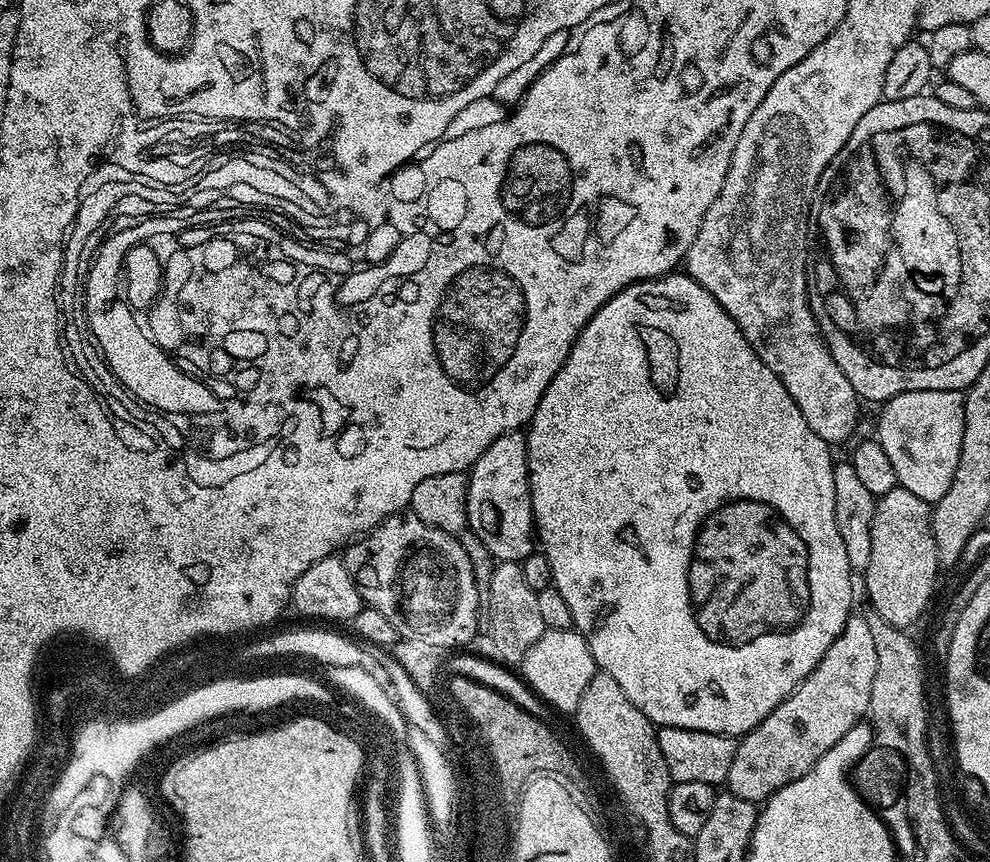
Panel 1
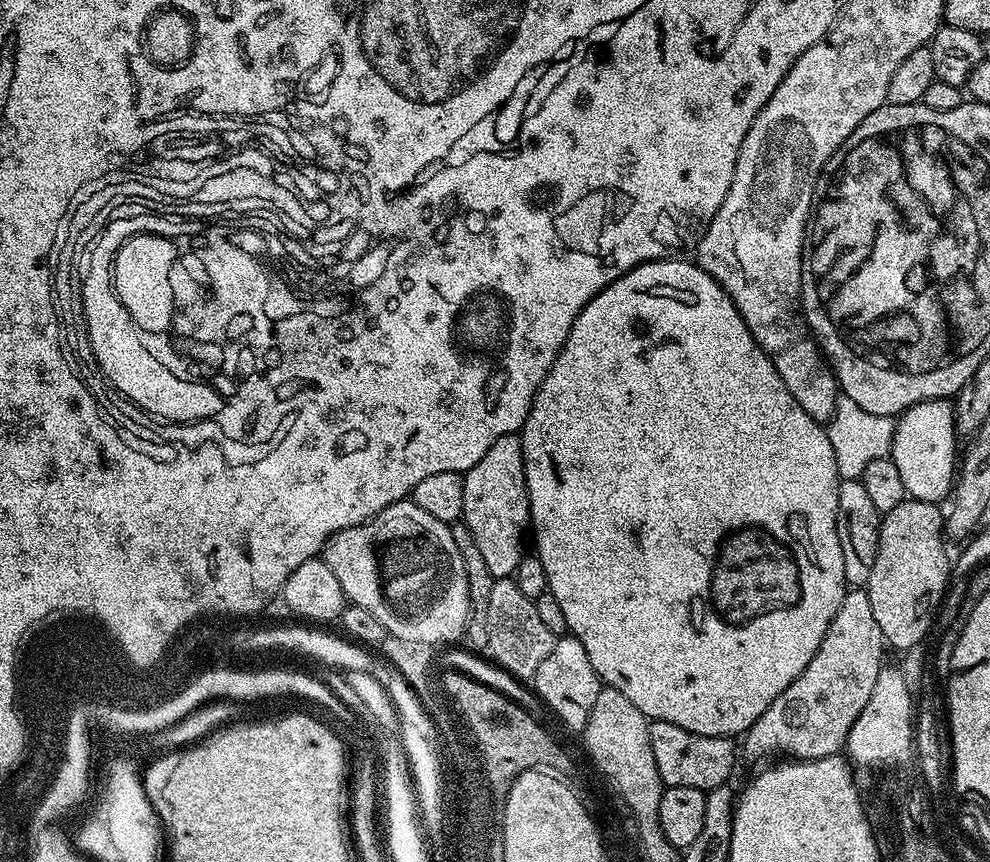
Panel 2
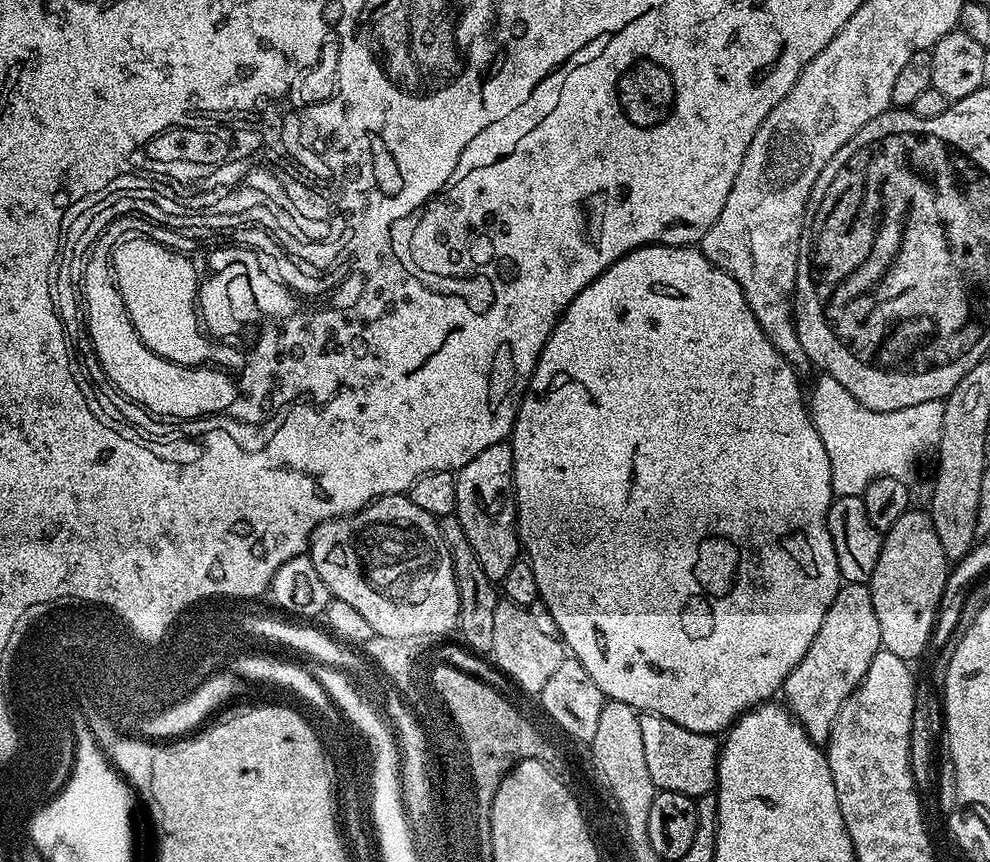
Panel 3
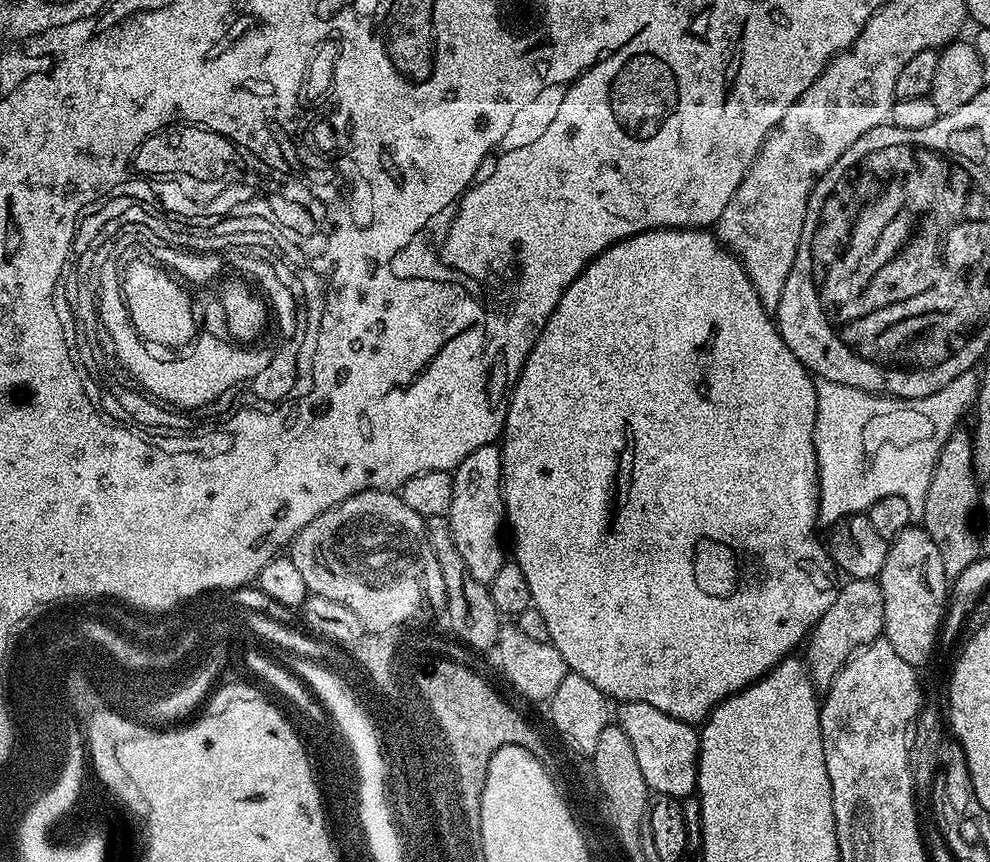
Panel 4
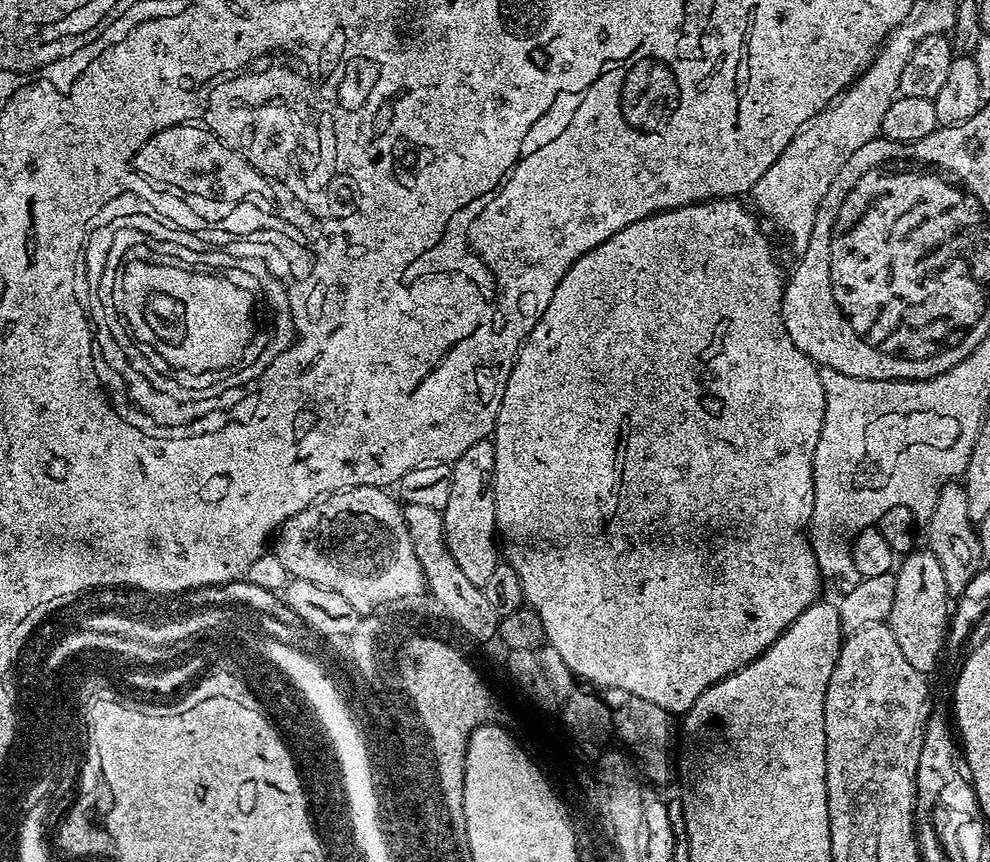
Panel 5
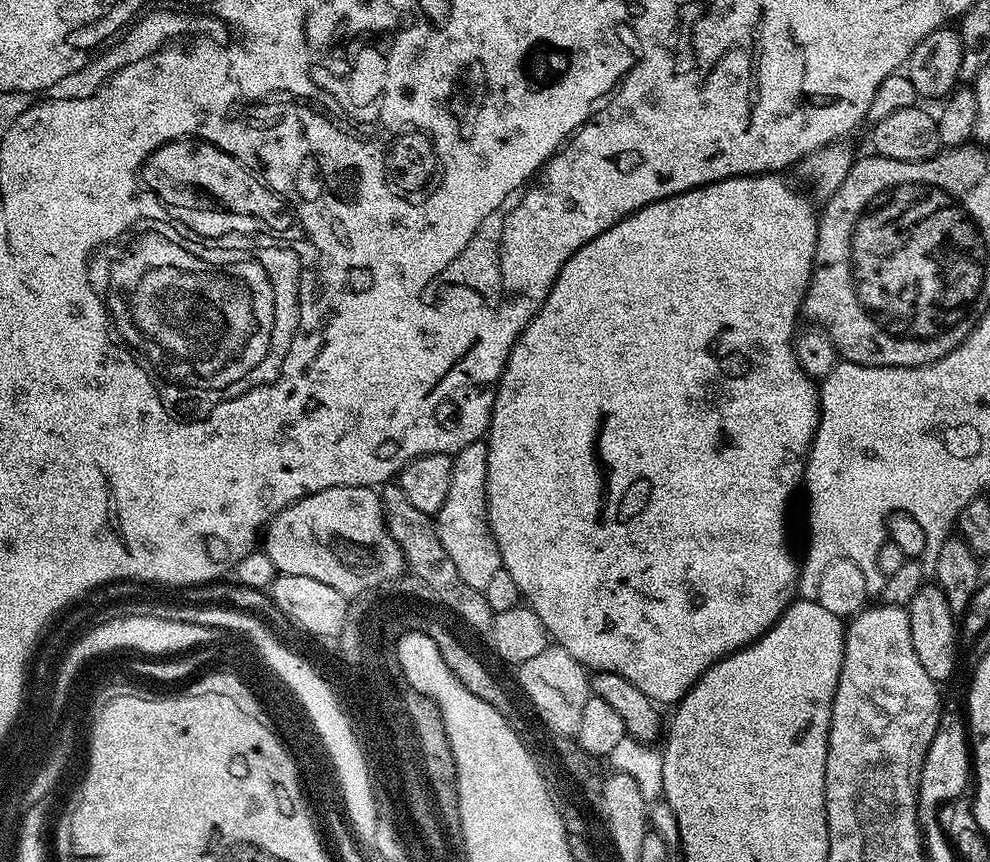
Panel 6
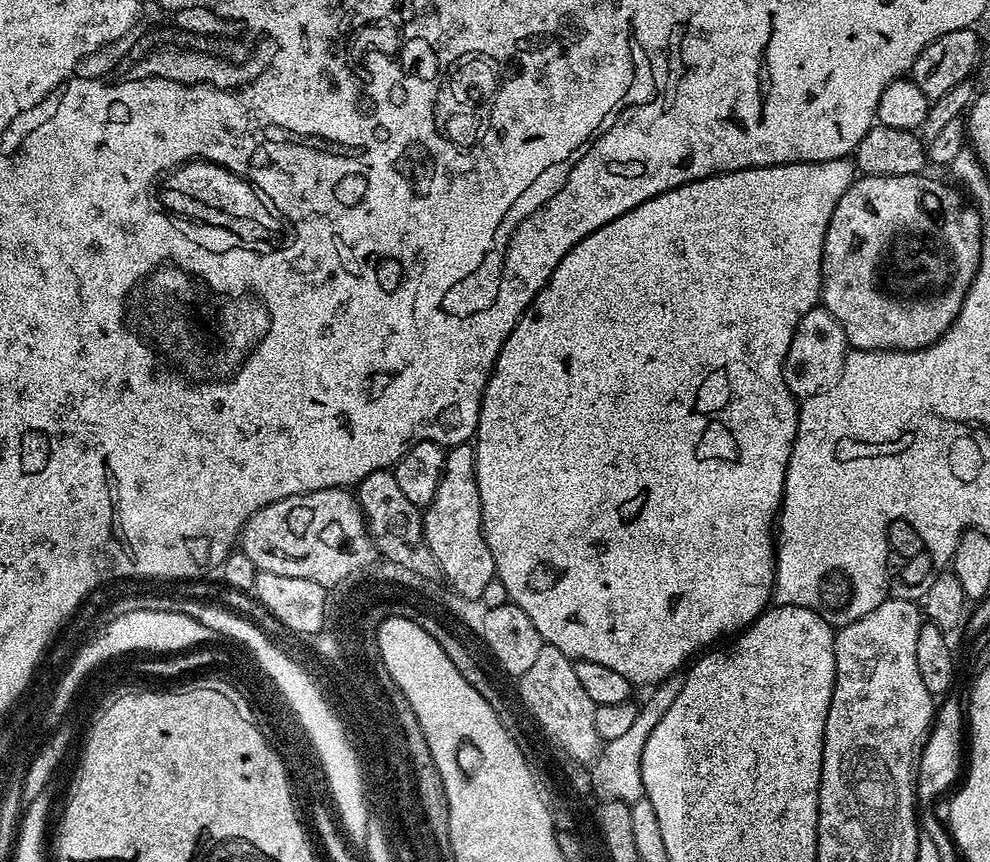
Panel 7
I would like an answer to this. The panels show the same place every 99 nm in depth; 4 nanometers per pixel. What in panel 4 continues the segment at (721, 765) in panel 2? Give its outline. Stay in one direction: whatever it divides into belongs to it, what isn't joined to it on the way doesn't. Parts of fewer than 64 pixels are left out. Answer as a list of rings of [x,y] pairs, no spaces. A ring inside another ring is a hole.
[[[623,701],[615,709],[614,720],[620,729],[630,738],[630,746],[634,746],[634,754],[638,757],[638,766],[642,769],[642,778],[646,778],[649,793],[657,796],[674,796],[688,798],[696,792],[698,778],[698,758],[700,757],[700,733],[693,725],[682,722],[678,718],[670,718],[670,714],[662,714],[658,706],[650,706],[646,702]]]

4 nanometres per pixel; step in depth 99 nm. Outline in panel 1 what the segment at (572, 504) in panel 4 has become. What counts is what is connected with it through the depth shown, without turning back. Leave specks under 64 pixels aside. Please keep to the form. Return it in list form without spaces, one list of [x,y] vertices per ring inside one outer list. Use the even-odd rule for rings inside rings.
[[[669,274],[653,280],[640,280],[636,284],[626,286],[618,294],[614,294],[614,298],[610,298],[610,302],[606,302],[606,306],[602,306],[602,310],[598,310],[598,314],[594,314],[594,318],[590,318],[590,322],[586,322],[586,326],[578,334],[566,362],[562,362],[546,394],[542,394],[542,402],[538,402],[538,410],[534,410],[532,422],[526,428],[526,435],[534,532],[538,537],[539,547],[550,562],[552,583],[558,590],[558,594],[562,594],[566,606],[570,606],[575,631],[581,632],[586,638],[590,646],[590,654],[594,654],[597,669],[610,674],[610,678],[614,678],[614,682],[622,686],[622,694],[626,694],[626,698],[630,698],[630,702],[634,702],[636,709],[646,714],[646,718],[652,721],[653,725],[660,728],[702,730],[710,734],[726,734],[737,738],[744,736],[767,718],[812,673],[814,666],[818,666],[822,654],[830,650],[834,638],[842,634],[842,626],[846,626],[849,616],[854,612],[852,608],[854,573],[850,561],[846,559],[846,546],[842,546],[842,534],[838,534],[838,522],[834,522],[833,449],[822,438],[818,438],[814,430],[810,430],[806,418],[802,418],[802,410],[798,410],[786,386],[782,386],[774,370],[770,370],[770,366],[766,366],[762,358],[758,358],[750,342],[746,342],[738,322],[734,322],[734,318],[730,318],[730,314],[722,310],[722,306],[716,301],[714,294],[710,294],[710,290],[702,290],[702,286],[694,282],[694,278],[690,278],[687,274]]]

